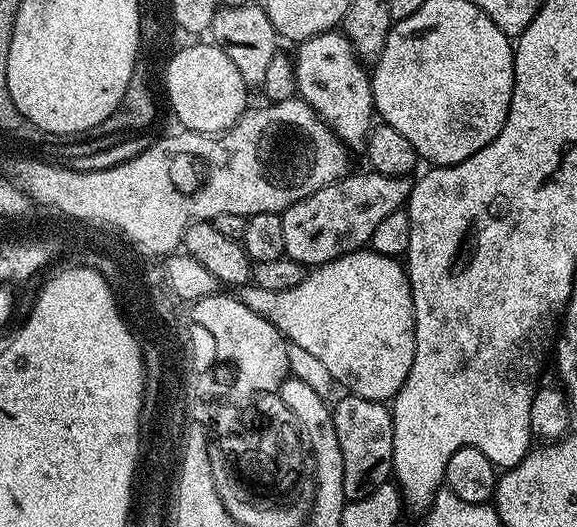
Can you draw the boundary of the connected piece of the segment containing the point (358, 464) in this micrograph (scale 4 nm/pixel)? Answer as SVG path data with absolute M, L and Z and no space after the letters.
M347 393L342 397L332 409L333 425L336 439L340 439L340 456L344 459L344 495L347 502L352 502L372 495L376 487L391 480L394 418L393 412L383 402Z

